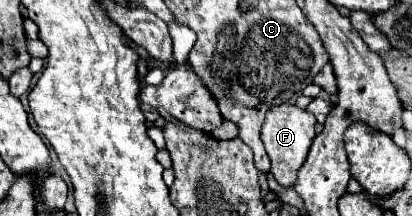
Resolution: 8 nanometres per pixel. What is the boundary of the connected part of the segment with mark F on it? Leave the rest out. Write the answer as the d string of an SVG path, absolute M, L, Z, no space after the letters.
M281 103L281 105L275 105L273 109L267 111L265 123L261 127L261 141L265 145L269 159L271 159L271 173L279 185L291 187L295 183L297 171L307 159L313 137L315 137L313 113L299 109L297 105L291 105L291 103Z

